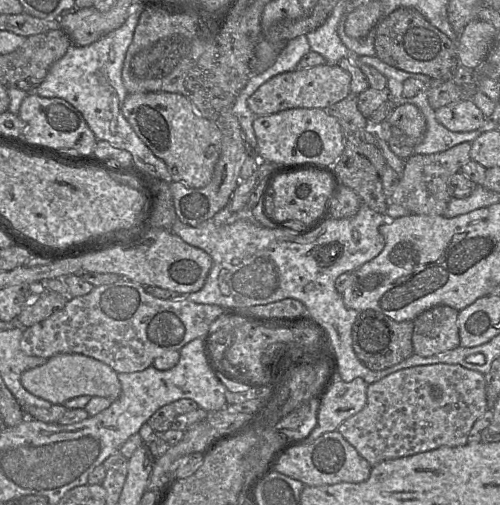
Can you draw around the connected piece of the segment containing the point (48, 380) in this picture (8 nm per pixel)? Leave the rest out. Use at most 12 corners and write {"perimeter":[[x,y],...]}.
{"perimeter":[[58,354],[22,373],[31,394],[54,405],[78,396],[116,400],[111,367]]}

